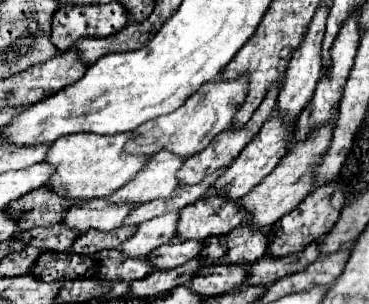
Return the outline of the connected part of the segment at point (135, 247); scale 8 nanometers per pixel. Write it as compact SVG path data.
M180 210L178 212L166 212L164 216L156 216L148 222L142 222L138 226L136 234L122 244L124 254L132 256L132 258L148 256L160 244L168 244L170 240L176 238L178 220L180 220Z

